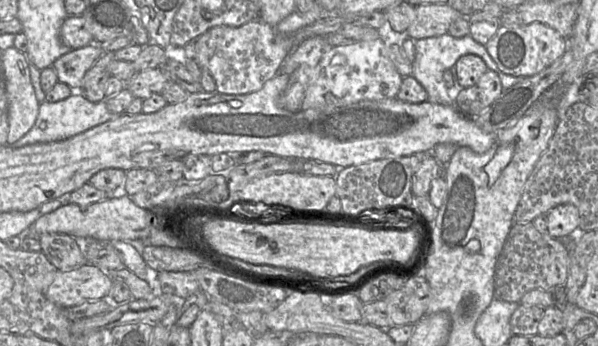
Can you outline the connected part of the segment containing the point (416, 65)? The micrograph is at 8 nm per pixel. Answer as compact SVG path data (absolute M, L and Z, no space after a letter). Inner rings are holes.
M446 33L441 36L417 39L414 41L414 44L416 48L416 57L413 61L412 76L425 88L428 94L427 101L432 103L452 107L455 106L456 95L454 92L449 91L444 81L443 73L446 70L453 68L458 59L467 54L474 54L482 58L487 67L499 76L504 89L517 84L524 78L519 76L511 76L500 71L495 61L489 55L486 47L475 41L470 35L457 38L451 36L449 33Z

